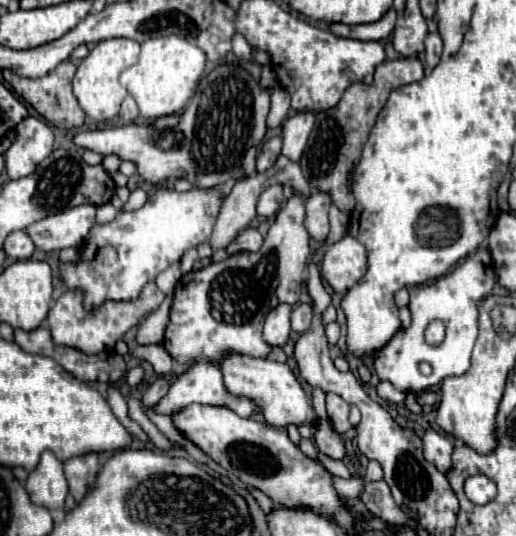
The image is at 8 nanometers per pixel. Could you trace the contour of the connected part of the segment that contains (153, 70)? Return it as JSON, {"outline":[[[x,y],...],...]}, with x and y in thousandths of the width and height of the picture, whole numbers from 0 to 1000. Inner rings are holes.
{"outline":[[[347,67],[293,71],[273,82],[269,116],[234,138],[234,157],[262,183],[273,216],[300,224],[359,205],[366,183],[378,175],[393,131],[397,101],[378,82]]]}

